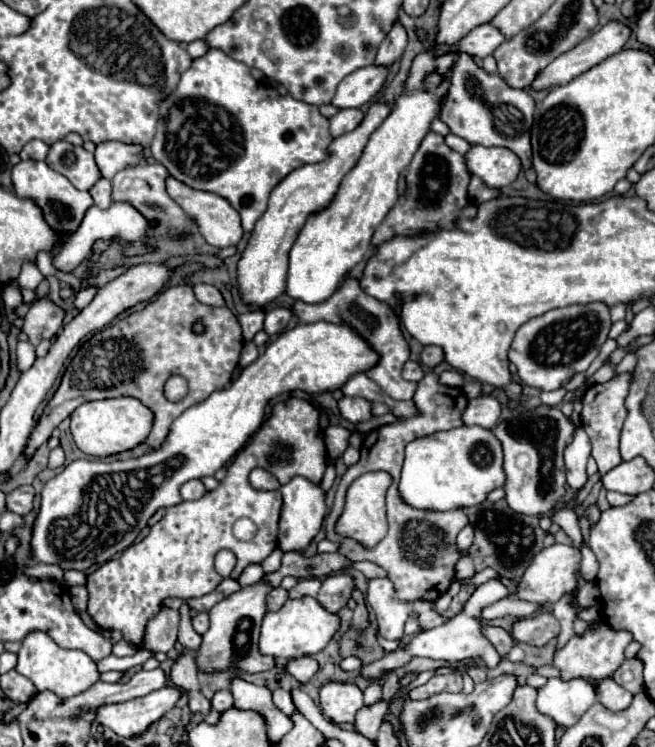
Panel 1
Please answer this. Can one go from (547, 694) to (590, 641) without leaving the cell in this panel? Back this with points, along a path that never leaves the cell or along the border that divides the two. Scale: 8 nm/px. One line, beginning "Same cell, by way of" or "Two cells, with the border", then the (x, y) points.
Two cells, with the border (559, 677), (562, 681), (567, 682), (575, 678), (585, 679), (596, 689)

